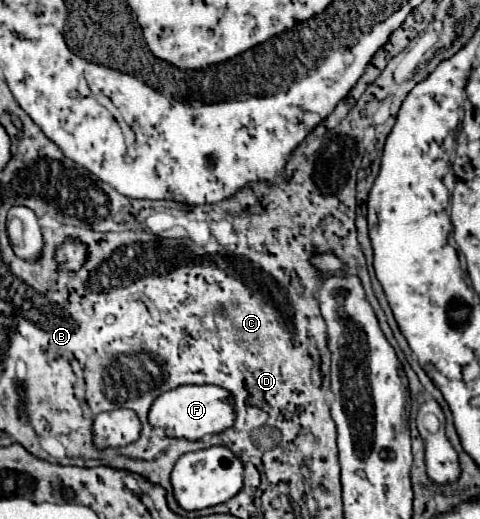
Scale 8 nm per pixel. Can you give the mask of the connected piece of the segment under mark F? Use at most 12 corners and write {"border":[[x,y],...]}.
{"border":[[180,386],[148,412],[168,438],[202,440],[234,424],[218,386]]}

